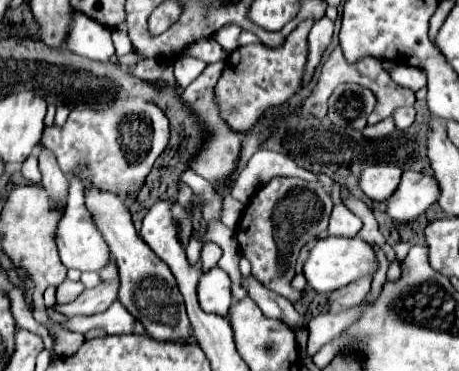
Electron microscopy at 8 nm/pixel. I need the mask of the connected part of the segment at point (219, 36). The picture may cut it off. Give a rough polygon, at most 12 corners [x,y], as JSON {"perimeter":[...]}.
{"perimeter":[[224,26],[214,34],[224,50],[232,52],[238,48],[240,28]]}

